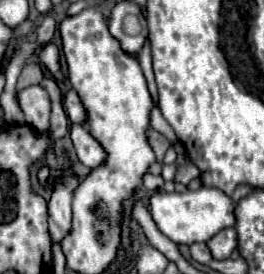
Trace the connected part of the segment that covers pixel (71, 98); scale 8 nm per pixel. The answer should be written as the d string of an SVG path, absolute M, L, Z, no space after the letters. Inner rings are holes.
M69 89L63 95L63 105L65 105L65 113L67 113L71 123L81 123L81 125L85 123L87 113L85 113L85 109L83 109L83 105L81 105L81 101L79 101L79 97L77 97L77 93L73 89Z

